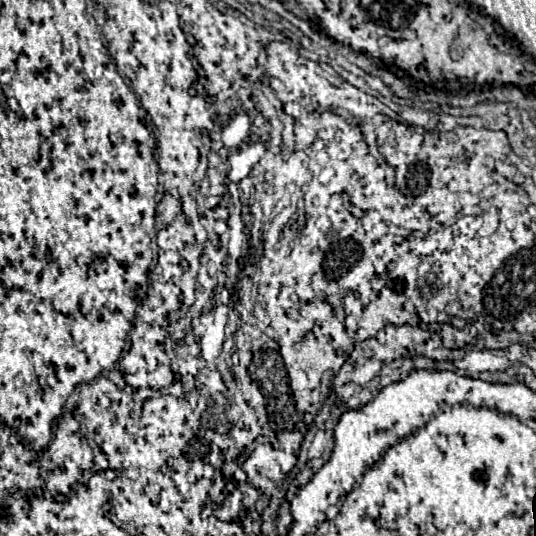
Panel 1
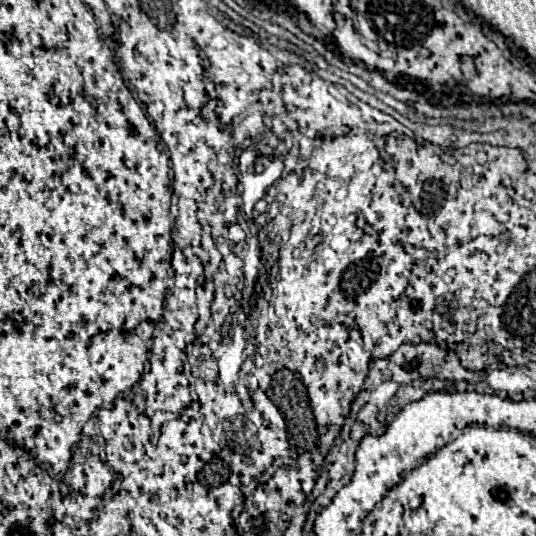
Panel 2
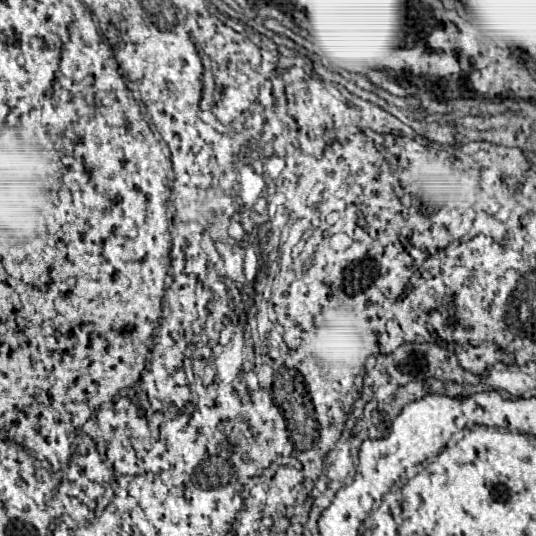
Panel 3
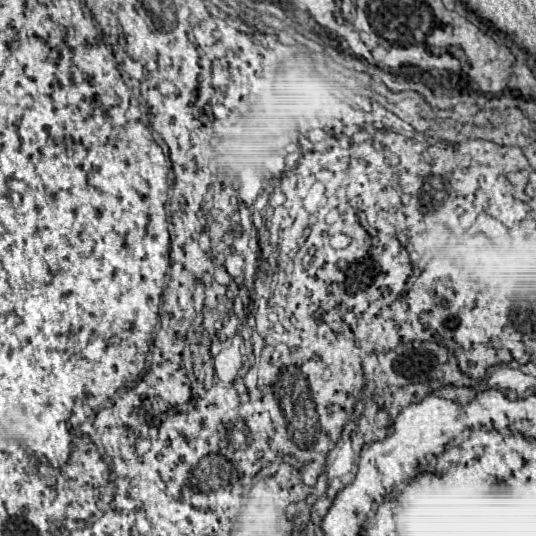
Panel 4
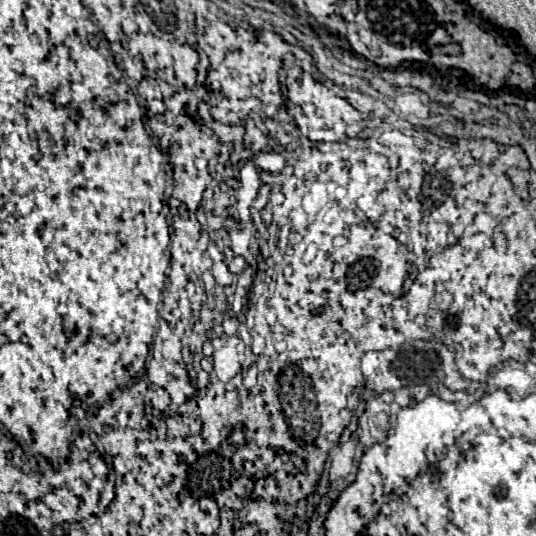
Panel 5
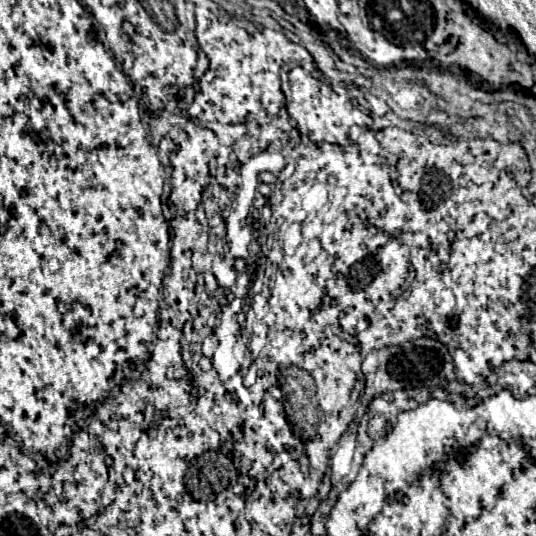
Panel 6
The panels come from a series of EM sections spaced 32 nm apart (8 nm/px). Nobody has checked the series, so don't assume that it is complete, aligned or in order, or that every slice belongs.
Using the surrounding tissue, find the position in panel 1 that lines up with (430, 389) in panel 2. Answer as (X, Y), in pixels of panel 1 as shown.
(411, 369)

